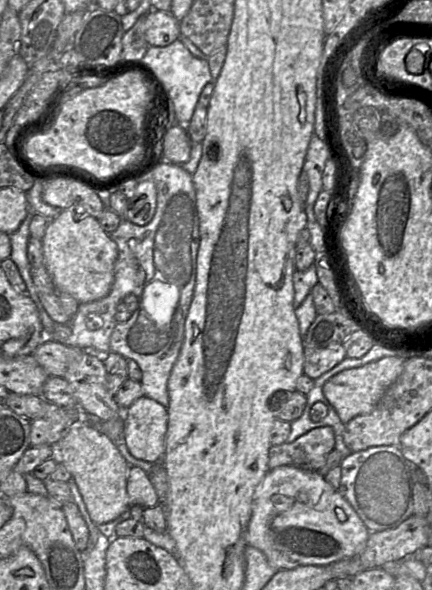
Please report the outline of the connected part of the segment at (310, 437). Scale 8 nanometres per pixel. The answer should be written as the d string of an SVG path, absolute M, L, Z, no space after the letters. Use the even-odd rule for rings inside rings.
M330 426L315 428L291 443L271 446L269 469L294 466L307 471L319 471L334 449L334 429Z

